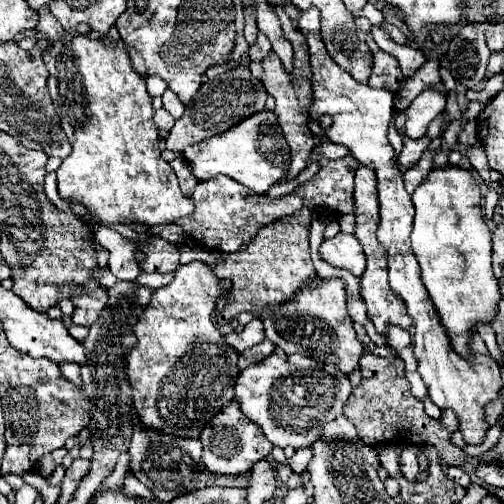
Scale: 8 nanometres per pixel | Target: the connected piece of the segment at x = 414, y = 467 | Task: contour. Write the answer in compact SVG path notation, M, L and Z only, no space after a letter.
M404 447L402 449L402 455L400 455L400 469L402 469L402 475L406 477L406 479L414 479L416 481L416 477L418 477L418 461L416 461L416 453L418 453L418 449L416 447Z

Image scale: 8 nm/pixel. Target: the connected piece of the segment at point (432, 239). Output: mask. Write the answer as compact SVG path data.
M448 163L446 167L434 167L412 193L412 203L416 207L416 217L410 239L414 255L422 267L422 281L440 313L440 319L450 335L456 353L460 353L462 357L470 357L470 331L476 329L478 323L492 323L496 315L494 307L498 307L500 301L500 289L492 275L492 233L482 215L482 193L478 181L472 177L470 171L458 165Z

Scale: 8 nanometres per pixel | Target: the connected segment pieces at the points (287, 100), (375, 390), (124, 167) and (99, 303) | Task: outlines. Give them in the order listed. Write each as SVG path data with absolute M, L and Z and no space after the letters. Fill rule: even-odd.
M276 7L276 15L282 23L282 29L284 29L284 37L292 43L294 47L294 65L292 65L292 73L288 73L284 67L282 67L282 61L280 57L270 51L264 59L262 59L262 65L264 65L264 73L260 77L260 81L264 83L268 95L274 97L276 101L276 119L278 119L278 125L290 145L290 153L292 153L292 165L290 165L290 171L288 171L288 179L294 179L304 167L308 167L308 159L310 159L310 153L314 149L314 135L310 133L308 129L308 119L310 119L310 113L308 113L308 107L312 105L312 69L310 69L310 63L308 63L308 43L306 43L306 37L292 25L290 17L284 13L282 7Z
M364 353L360 357L360 371L362 371L362 383L354 389L354 393L344 403L344 415L356 423L360 431L360 439L370 445L434 445L438 451L438 459L444 465L466 465L466 453L456 447L450 437L454 431L458 431L458 421L454 411L442 411L440 419L430 419L424 413L424 405L420 399L416 399L410 393L410 383L404 377L404 363L400 359L392 357L376 357L370 353Z
M80 23L76 33L64 33L58 41L50 45L44 53L44 63L48 67L48 91L60 125L68 135L72 153L62 161L58 175L58 191L70 203L80 203L88 213L100 217L102 225L120 223L120 217L132 219L136 223L160 225L172 223L176 217L190 215L194 211L192 199L188 199L180 187L172 167L160 157L160 137L154 125L152 97L146 91L146 79L132 67L126 45L122 41L104 45L104 39L92 39L90 27Z
M98 287L94 293L84 293L82 289L76 289L72 301L76 305L72 321L76 325L90 327L100 317L100 311L108 305L108 293L104 287Z

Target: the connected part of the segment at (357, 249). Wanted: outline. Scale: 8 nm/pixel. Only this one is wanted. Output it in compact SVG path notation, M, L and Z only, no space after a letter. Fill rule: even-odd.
M338 233L332 239L326 239L320 245L320 259L332 267L350 271L356 277L362 277L366 269L366 259L358 239L352 233Z

